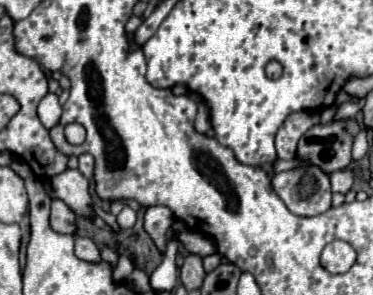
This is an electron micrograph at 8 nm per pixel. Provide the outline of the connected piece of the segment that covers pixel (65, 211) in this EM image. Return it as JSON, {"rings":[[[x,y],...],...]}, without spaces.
{"rings":[[[52,201],[50,227],[58,233],[74,233],[74,229],[76,229],[74,213],[62,201]]]}

